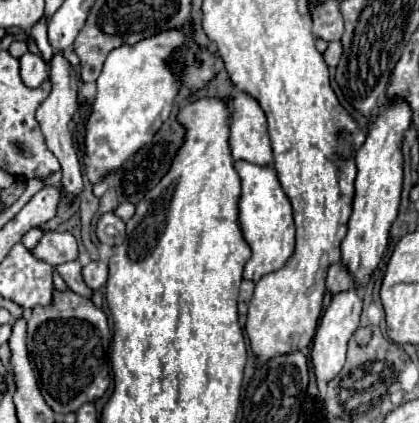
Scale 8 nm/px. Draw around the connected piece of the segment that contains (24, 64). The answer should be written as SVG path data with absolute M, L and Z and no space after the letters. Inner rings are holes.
M27 51L19 59L19 63L21 63L21 77L23 77L23 81L29 87L39 87L47 79L47 75L49 75L49 69L47 69L45 61L39 55L35 55L35 53Z

